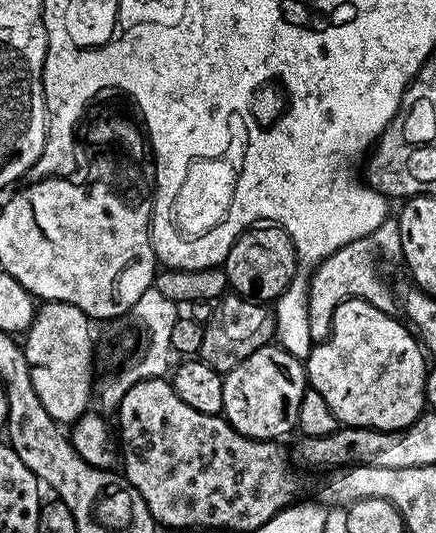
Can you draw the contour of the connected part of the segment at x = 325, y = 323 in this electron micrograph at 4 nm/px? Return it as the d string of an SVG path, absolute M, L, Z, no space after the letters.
M387 217L387 220L380 224L369 238L361 238L352 244L345 245L313 269L315 272L312 278L309 278L307 285L311 343L318 345L327 341L333 330L334 312L345 299L364 299L385 314L394 314L397 311L394 294L374 264L372 247L384 254L401 255L399 224L395 217Z

